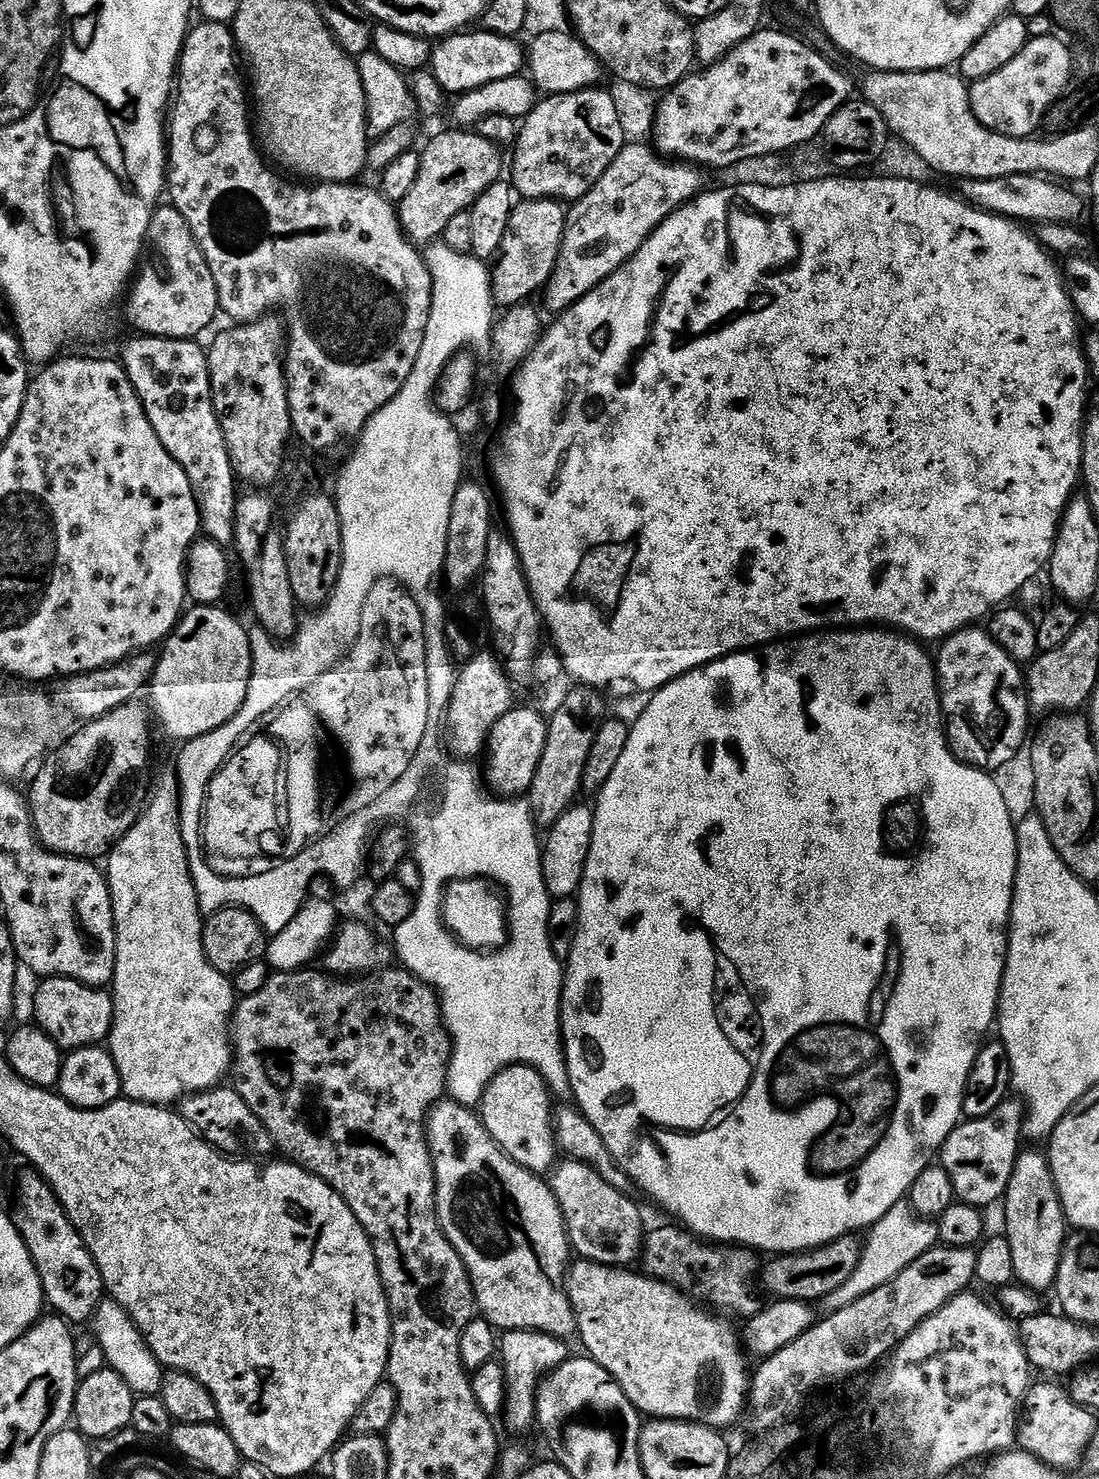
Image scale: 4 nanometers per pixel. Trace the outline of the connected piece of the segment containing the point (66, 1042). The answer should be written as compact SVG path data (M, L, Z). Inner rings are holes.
M61 976L43 977L36 983L38 984L28 996L35 1027L39 1028L41 1032L45 1032L54 1042L64 1048L77 1049L91 1045L96 1040L94 1038L99 1024L100 1027L102 1024L102 1018L100 1022L100 1000L95 993L97 991L91 985Z

